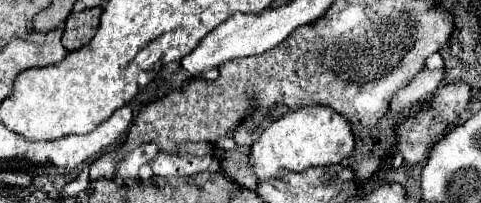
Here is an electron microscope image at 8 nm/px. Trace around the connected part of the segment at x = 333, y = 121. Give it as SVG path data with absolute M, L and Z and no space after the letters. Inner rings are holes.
M304 106L290 110L272 122L250 148L250 168L258 180L280 178L282 170L302 172L310 166L340 164L354 150L354 136L346 118L328 106Z

